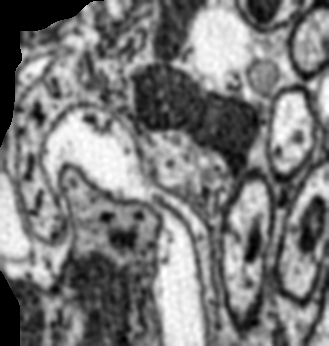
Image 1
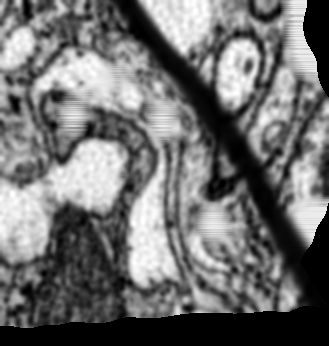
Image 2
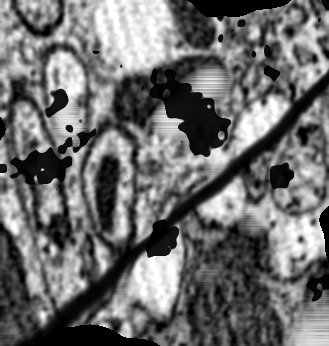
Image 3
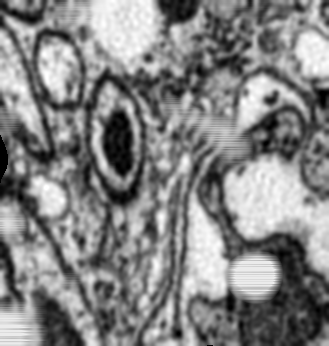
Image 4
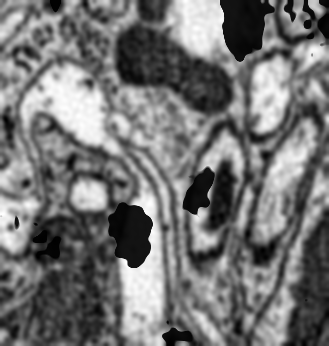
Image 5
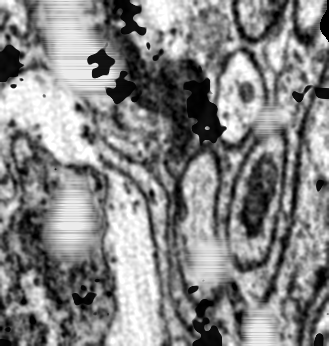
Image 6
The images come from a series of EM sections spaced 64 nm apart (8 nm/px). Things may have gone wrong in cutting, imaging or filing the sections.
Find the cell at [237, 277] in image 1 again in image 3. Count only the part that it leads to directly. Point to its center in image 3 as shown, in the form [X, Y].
[108, 170]

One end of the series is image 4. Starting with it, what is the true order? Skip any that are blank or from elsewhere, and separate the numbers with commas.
4, 2, 3, 5, 1, 6

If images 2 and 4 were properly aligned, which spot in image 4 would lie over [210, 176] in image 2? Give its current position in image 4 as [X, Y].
[147, 210]

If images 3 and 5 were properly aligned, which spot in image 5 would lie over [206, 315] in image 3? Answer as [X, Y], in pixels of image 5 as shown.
[95, 309]

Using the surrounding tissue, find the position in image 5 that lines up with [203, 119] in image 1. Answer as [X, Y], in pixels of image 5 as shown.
[180, 86]

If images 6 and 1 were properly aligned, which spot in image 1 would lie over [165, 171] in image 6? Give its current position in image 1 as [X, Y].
[213, 215]

